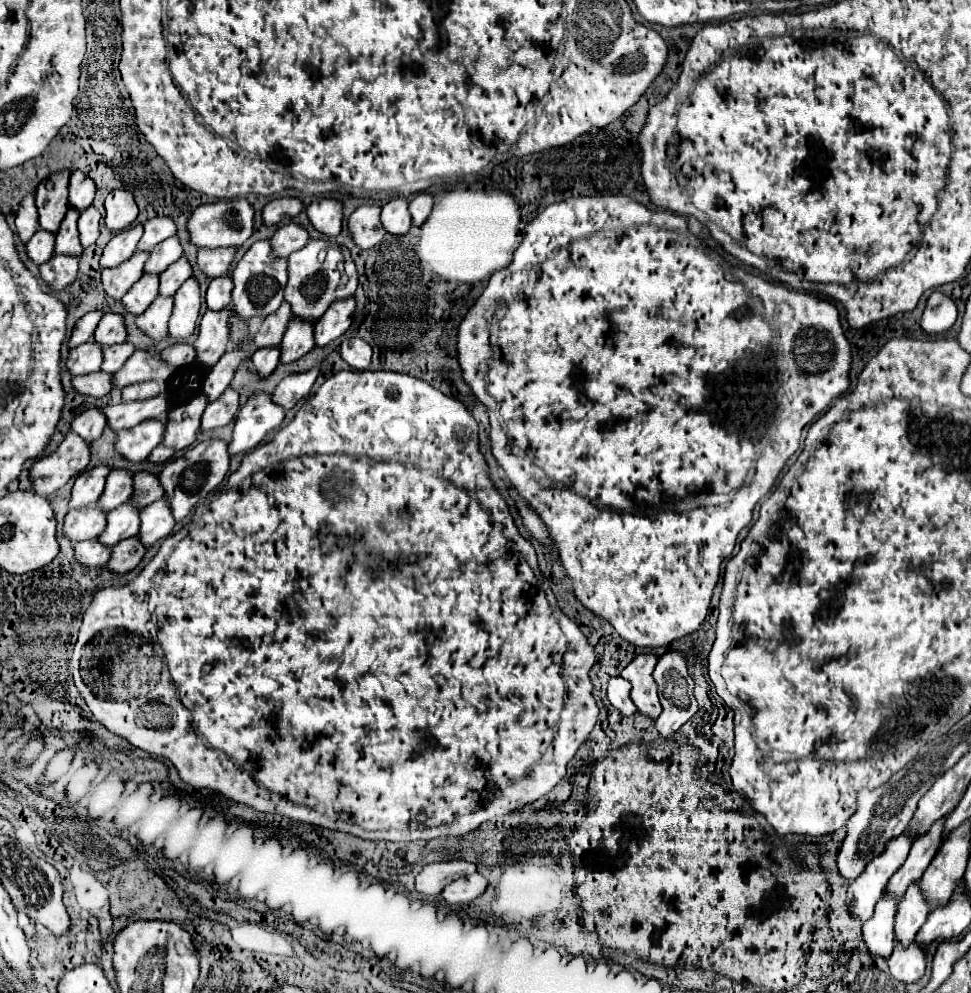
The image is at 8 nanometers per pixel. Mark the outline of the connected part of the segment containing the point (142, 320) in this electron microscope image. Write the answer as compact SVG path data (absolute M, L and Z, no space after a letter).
M158 296L150 304L150 308L140 318L136 318L136 326L154 342L164 340L168 336L168 318L172 314L172 306L174 306L172 298Z

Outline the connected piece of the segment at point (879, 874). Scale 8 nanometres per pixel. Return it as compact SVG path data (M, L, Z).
M908 834L898 836L888 844L884 854L874 858L862 876L858 876L850 886L848 886L848 898L846 906L848 912L854 920L866 922L872 918L874 906L880 900L880 894L884 892L890 876L904 864L908 850L912 846L912 840Z

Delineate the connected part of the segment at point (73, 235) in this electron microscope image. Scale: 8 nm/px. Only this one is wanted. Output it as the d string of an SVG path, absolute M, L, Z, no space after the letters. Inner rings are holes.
M70 208L70 212L62 220L62 226L60 226L58 234L56 234L54 254L64 254L64 256L76 256L76 258L80 258L82 246L80 246L80 240L78 240L76 220L78 220L78 212Z

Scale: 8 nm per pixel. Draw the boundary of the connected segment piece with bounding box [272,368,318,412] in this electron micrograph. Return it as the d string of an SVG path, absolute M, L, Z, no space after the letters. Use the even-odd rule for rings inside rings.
M312 368L304 374L292 374L286 376L272 392L272 402L280 404L284 412L292 410L300 400L304 400L318 376L318 368Z

